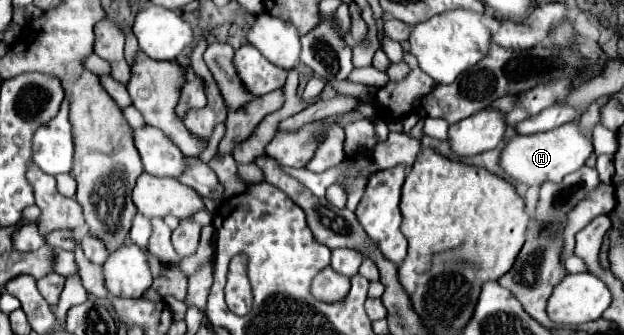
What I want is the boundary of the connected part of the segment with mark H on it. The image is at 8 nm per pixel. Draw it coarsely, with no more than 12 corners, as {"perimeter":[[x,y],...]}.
{"perimeter":[[578,123],[516,135],[500,167],[528,187],[578,171],[594,145]]}

